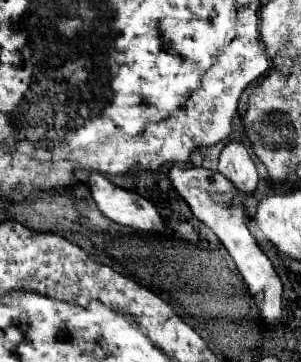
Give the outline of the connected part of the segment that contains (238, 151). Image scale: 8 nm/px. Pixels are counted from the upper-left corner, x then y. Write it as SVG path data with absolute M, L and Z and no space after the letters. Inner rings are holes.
M230 140L222 148L218 172L224 174L230 182L234 182L240 192L254 194L256 184L258 184L258 172L256 172L256 164L250 156L250 150L244 142Z

